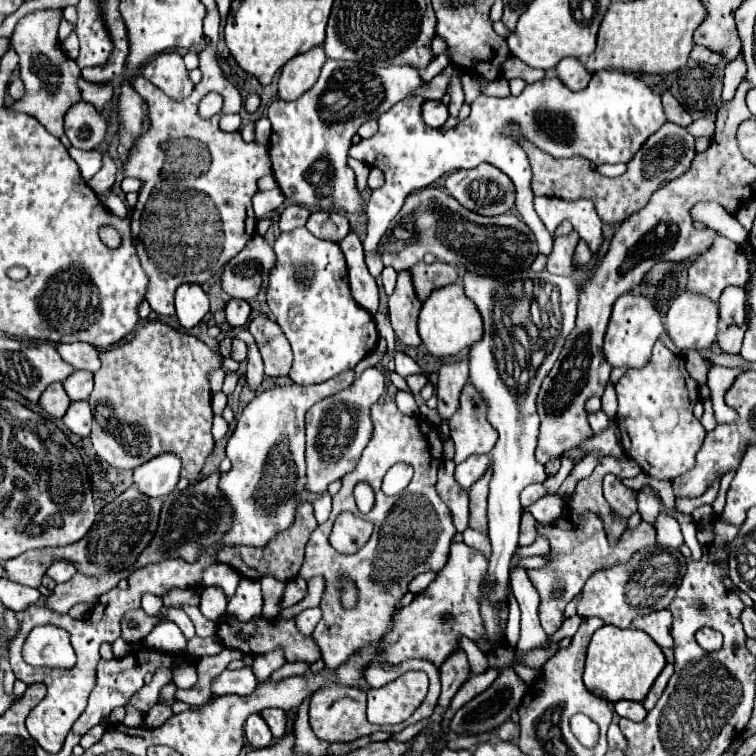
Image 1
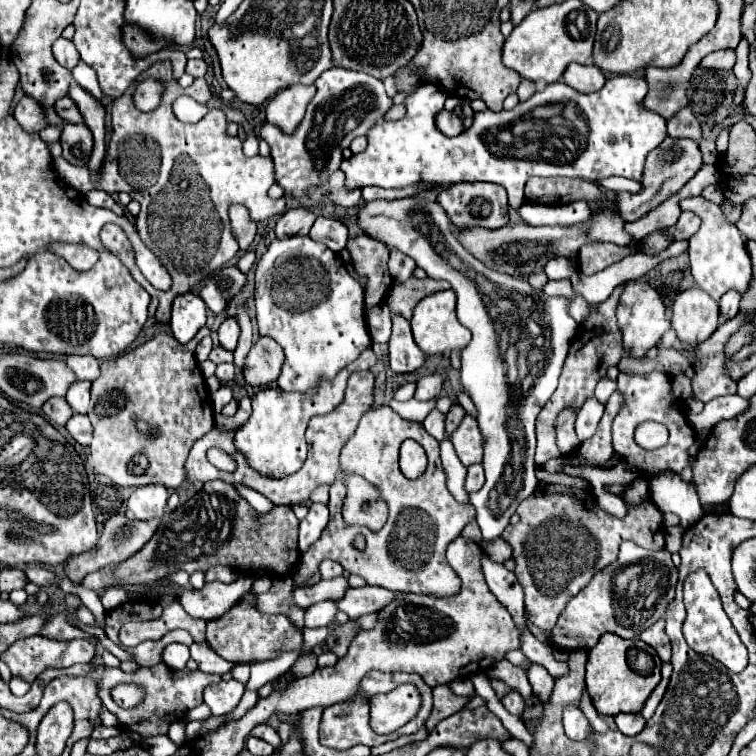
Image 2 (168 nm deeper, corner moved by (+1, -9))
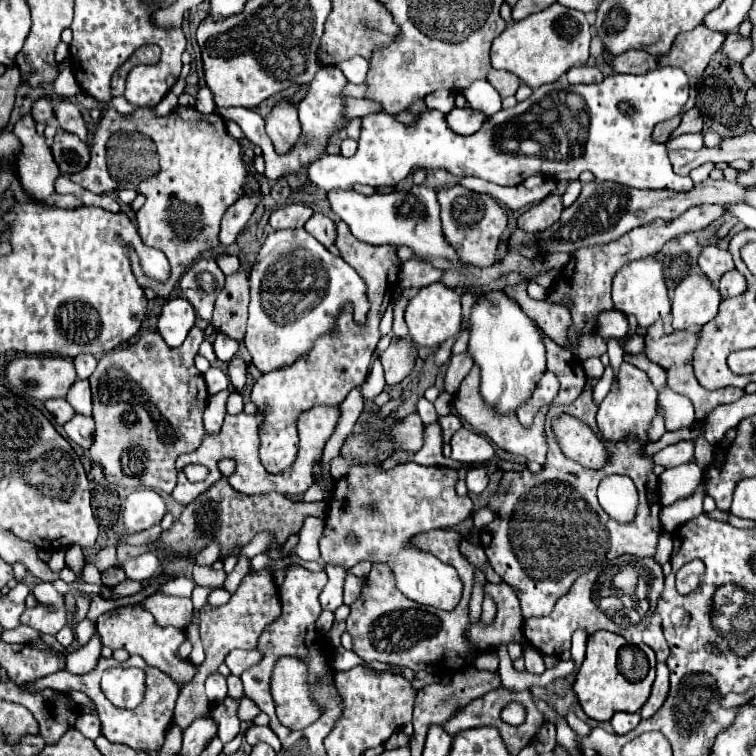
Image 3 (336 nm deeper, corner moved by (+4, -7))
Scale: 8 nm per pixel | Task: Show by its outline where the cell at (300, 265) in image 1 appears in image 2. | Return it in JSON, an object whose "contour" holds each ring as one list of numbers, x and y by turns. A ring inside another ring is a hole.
{"contour":[[309,237,275,239,255,269,255,307,261,335,273,337,285,351,285,365,277,379,283,391,309,391,321,381,333,379,345,365,353,363,369,345,365,325,363,287,349,275,343,259]]}

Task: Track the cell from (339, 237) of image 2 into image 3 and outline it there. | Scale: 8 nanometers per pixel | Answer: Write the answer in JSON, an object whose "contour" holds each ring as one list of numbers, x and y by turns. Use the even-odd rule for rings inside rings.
{"contour":[[314,213,312,219,304,225,304,229,306,229,310,235,314,235,324,247,334,245,334,241,336,241,336,225,334,225,332,219,328,219,328,217,322,215,322,213]]}

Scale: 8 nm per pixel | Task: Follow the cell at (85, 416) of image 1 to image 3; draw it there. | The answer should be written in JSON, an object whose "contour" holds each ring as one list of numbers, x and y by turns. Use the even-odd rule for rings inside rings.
{"contour":[[74,415,66,425,64,425,66,435,78,443,82,449,88,449,92,445,92,433,94,433,94,419,84,417,84,415]]}

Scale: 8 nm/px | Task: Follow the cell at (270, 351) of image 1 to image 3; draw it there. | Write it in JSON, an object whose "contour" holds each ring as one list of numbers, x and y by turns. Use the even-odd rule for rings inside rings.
{"contour":[[238,355,228,363,228,377,230,377,230,383,232,383,234,391,240,391,244,387,246,369,248,369,248,363,242,357,238,357]]}

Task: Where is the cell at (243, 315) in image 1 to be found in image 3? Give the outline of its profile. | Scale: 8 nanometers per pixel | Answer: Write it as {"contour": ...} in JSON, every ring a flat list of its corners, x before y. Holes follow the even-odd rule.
{"contour":[[222,333,216,335,212,347,214,347,218,361,226,361,226,363,238,353,238,341,234,341,234,339,230,339,228,335,222,335]]}

